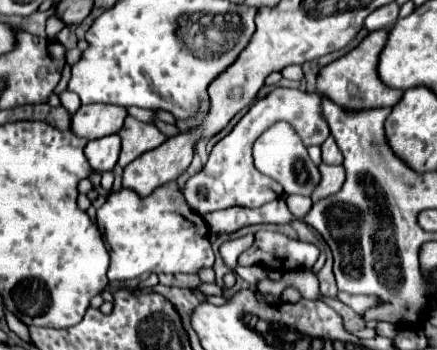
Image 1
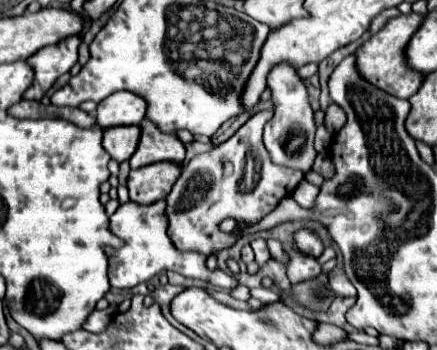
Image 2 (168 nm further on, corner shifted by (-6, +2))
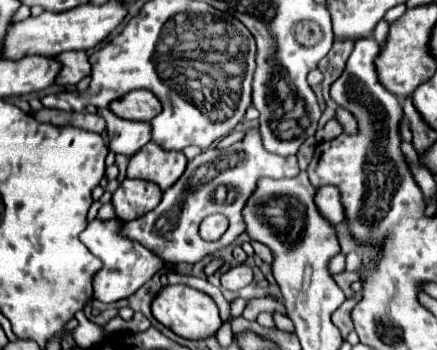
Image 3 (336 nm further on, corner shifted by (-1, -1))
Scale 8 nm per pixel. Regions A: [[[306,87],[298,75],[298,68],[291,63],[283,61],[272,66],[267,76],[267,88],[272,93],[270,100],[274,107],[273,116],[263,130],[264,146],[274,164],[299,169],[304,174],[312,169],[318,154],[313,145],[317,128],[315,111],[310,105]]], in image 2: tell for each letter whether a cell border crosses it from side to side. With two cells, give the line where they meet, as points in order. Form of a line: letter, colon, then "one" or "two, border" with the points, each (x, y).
A: one

